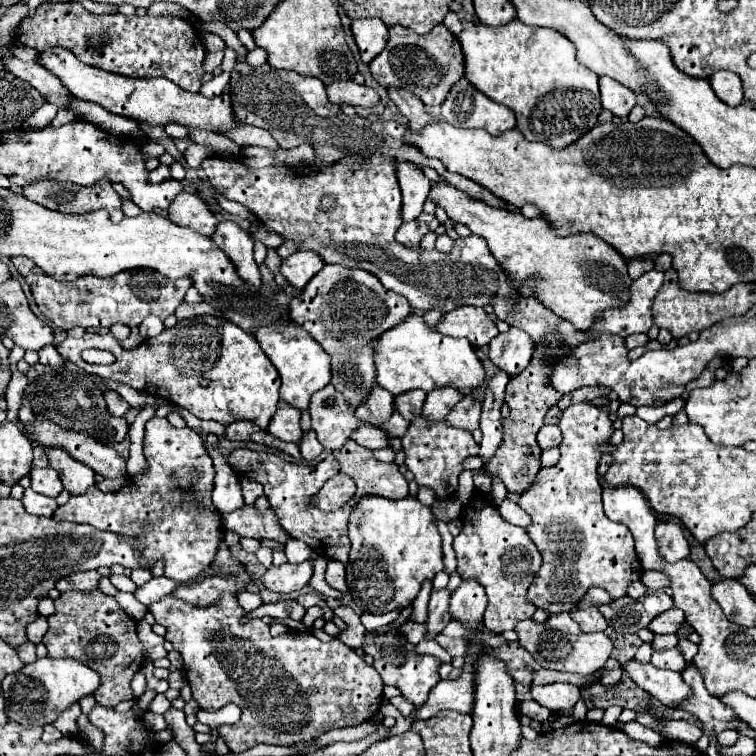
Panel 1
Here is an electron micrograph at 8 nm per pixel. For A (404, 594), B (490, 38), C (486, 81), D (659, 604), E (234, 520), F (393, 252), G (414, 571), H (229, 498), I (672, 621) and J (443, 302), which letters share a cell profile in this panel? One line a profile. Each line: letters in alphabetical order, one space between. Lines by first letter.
A G
B C
D
E
F J
H
I

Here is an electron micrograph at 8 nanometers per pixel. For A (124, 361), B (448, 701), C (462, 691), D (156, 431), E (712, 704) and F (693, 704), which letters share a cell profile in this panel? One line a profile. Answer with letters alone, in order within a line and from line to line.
A
B C
D
E F

